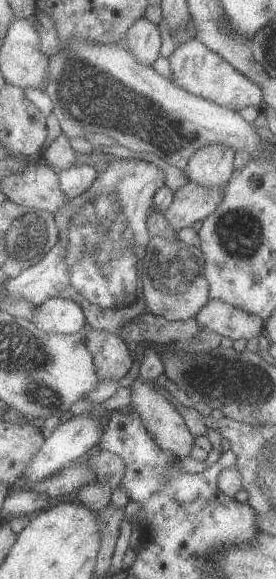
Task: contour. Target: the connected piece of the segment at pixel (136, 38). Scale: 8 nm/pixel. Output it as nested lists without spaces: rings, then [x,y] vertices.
[[[137,18],[126,32],[127,52],[137,60],[137,64],[151,66],[159,55],[161,36],[159,28],[147,18]]]

